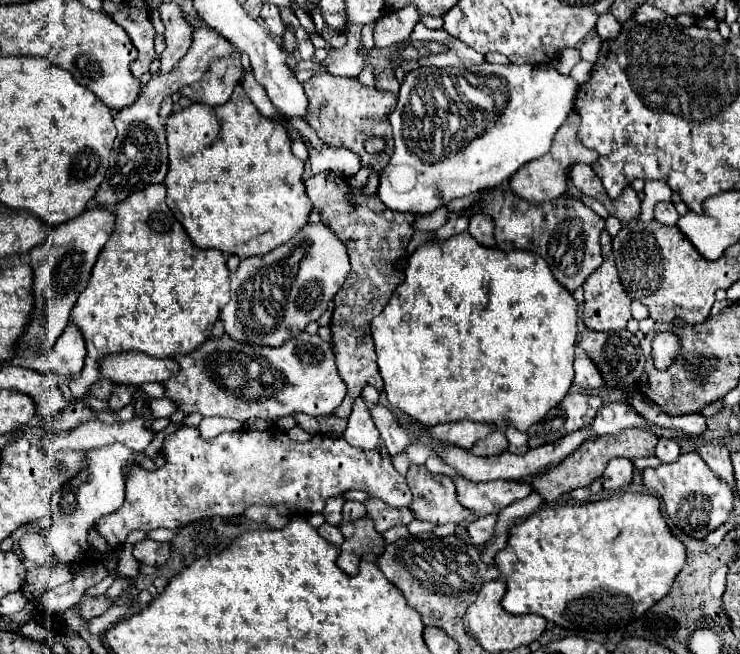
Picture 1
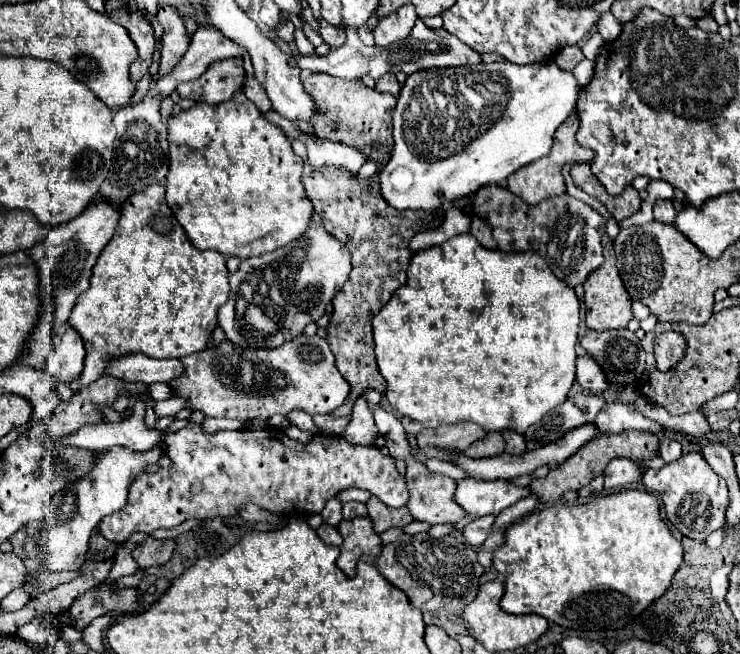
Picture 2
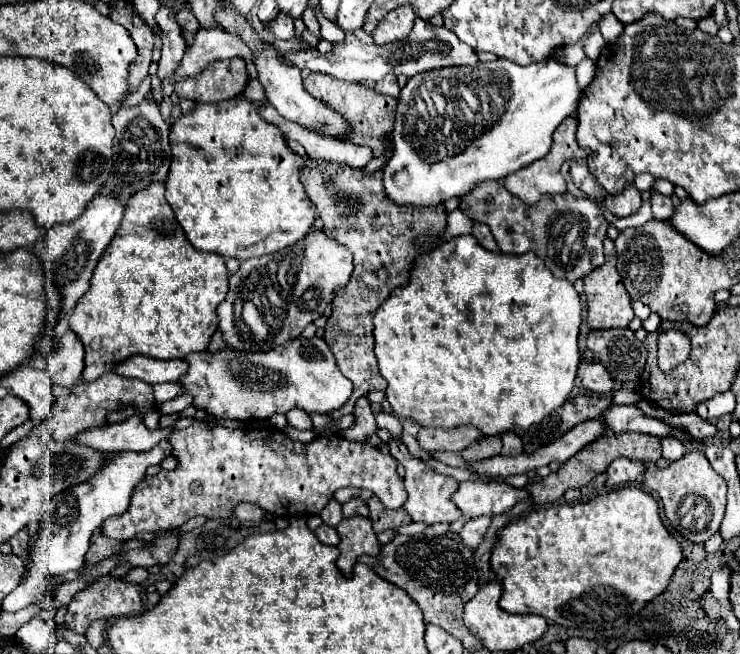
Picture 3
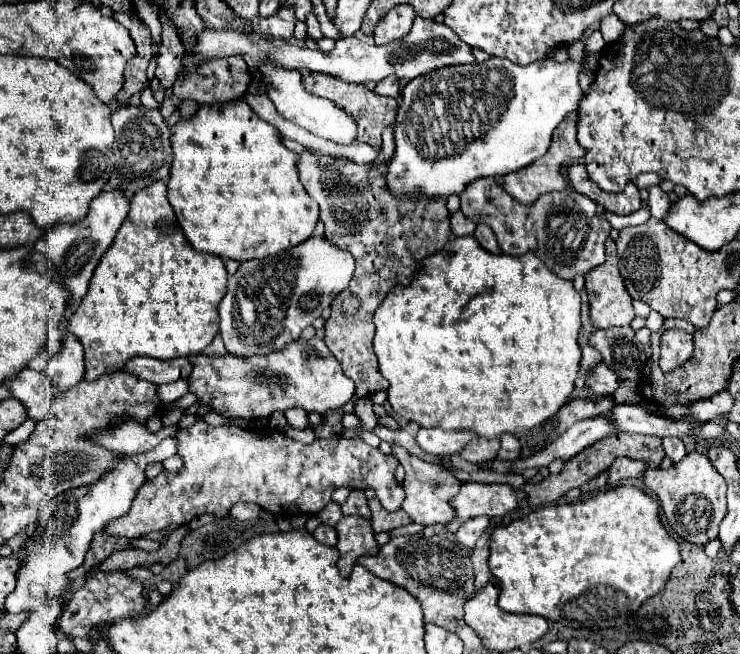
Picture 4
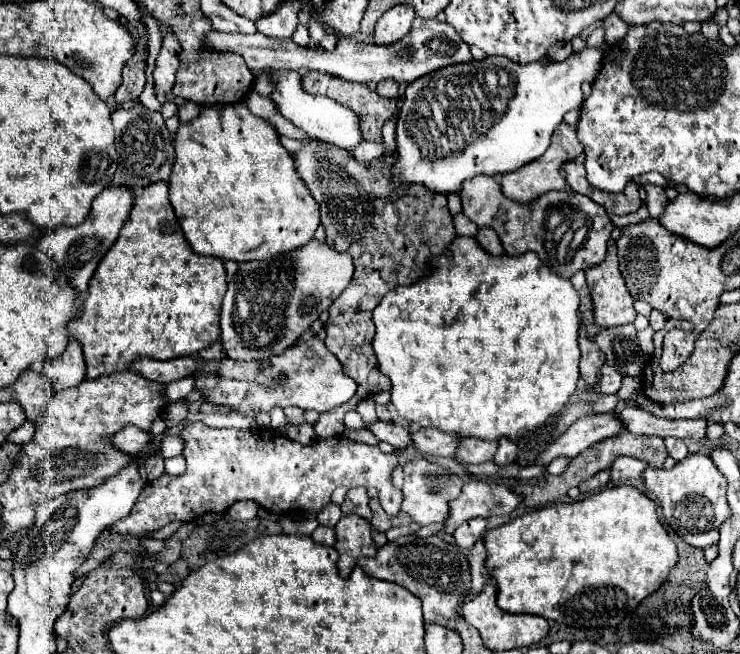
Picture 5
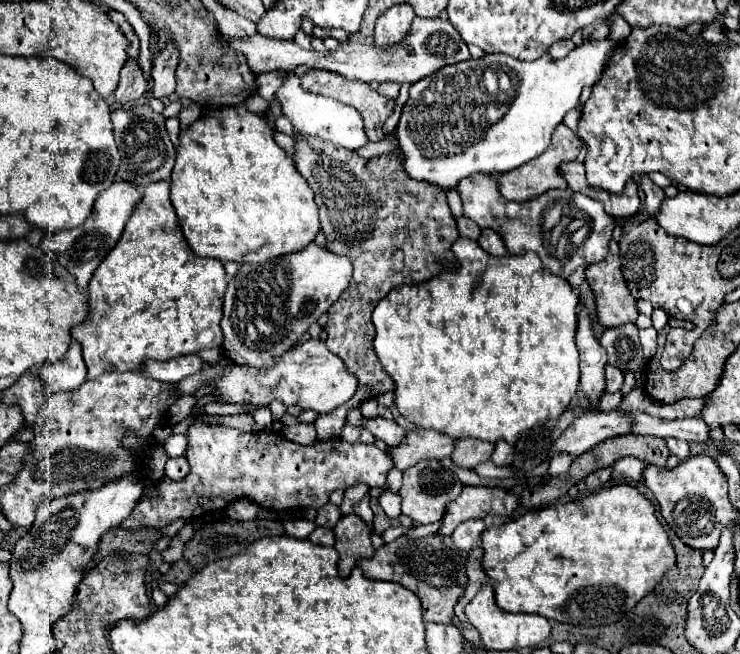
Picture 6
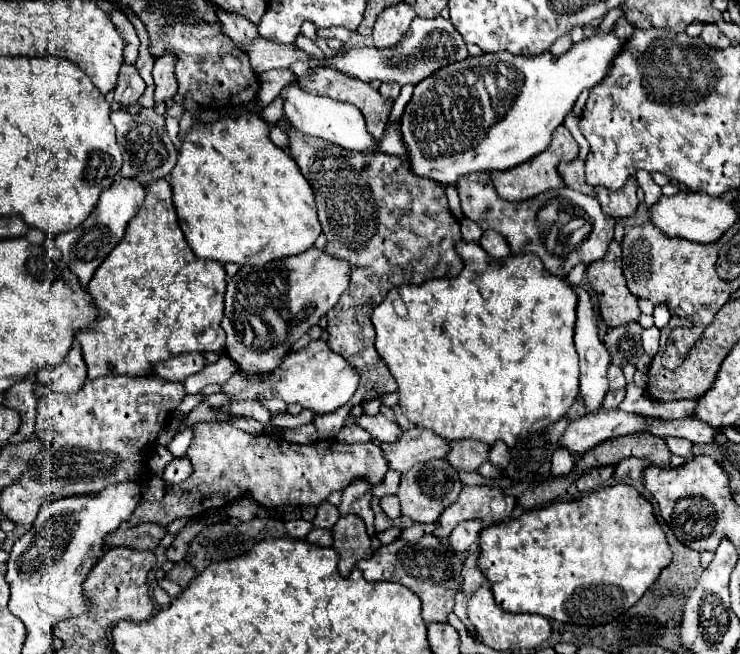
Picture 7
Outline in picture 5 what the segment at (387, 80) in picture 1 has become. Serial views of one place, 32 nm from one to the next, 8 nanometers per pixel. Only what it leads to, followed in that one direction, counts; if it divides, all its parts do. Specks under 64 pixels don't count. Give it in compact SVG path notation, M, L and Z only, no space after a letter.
M384 80L378 84L376 92L386 98L398 98L398 82L396 80Z

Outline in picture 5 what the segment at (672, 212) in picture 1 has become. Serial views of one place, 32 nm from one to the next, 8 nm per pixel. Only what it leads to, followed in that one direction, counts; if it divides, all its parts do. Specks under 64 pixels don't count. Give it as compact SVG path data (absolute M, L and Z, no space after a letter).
M644 186L646 188L646 194L648 194L648 200L646 200L646 208L650 212L652 218L660 218L664 214L664 208L668 204L668 196L664 192L662 186Z

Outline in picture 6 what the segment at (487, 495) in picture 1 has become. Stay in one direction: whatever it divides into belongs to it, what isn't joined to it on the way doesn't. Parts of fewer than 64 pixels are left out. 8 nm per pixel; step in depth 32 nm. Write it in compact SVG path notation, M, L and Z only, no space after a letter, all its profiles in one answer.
M464 486L462 494L448 504L448 512L442 520L440 534L452 534L454 528L470 518L486 518L494 514L492 503L495 500L503 502L503 517L508 518L518 506L518 496L510 494L504 488L490 488L490 486Z

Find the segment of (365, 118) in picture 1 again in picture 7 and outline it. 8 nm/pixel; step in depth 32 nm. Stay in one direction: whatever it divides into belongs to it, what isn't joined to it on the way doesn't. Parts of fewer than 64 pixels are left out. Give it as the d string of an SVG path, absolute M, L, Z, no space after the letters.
M310 68L306 76L298 78L300 82L300 88L310 92L310 94L322 94L322 96L330 96L334 100L340 100L340 102L348 102L348 104L354 104L366 118L366 124L372 132L372 136L376 140L380 140L380 136L384 136L384 128L386 128L386 120L390 116L390 110L392 110L392 100L390 98L384 98L378 90L374 90L370 84L362 82L362 80L356 80L356 78L350 78L338 70L332 70L332 68Z

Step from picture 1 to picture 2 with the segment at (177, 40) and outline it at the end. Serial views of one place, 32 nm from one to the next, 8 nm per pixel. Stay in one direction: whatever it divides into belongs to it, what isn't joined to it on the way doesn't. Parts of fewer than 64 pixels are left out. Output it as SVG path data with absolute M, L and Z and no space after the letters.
M160 6L158 8L158 20L164 26L164 36L162 36L162 52L160 52L160 76L166 76L184 56L190 44L190 36L186 32L184 20L174 6Z

